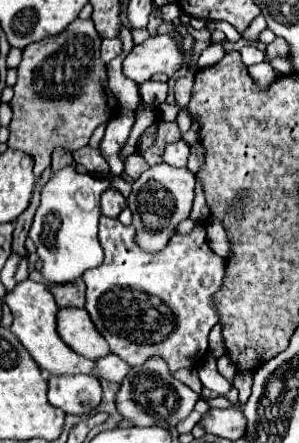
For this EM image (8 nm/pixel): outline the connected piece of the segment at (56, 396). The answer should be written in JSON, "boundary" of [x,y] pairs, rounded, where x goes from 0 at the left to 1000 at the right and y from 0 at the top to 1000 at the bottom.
{"boundary":[[[311,847],[164,851],[164,910],[217,932],[298,932],[338,910],[338,869]]]}

